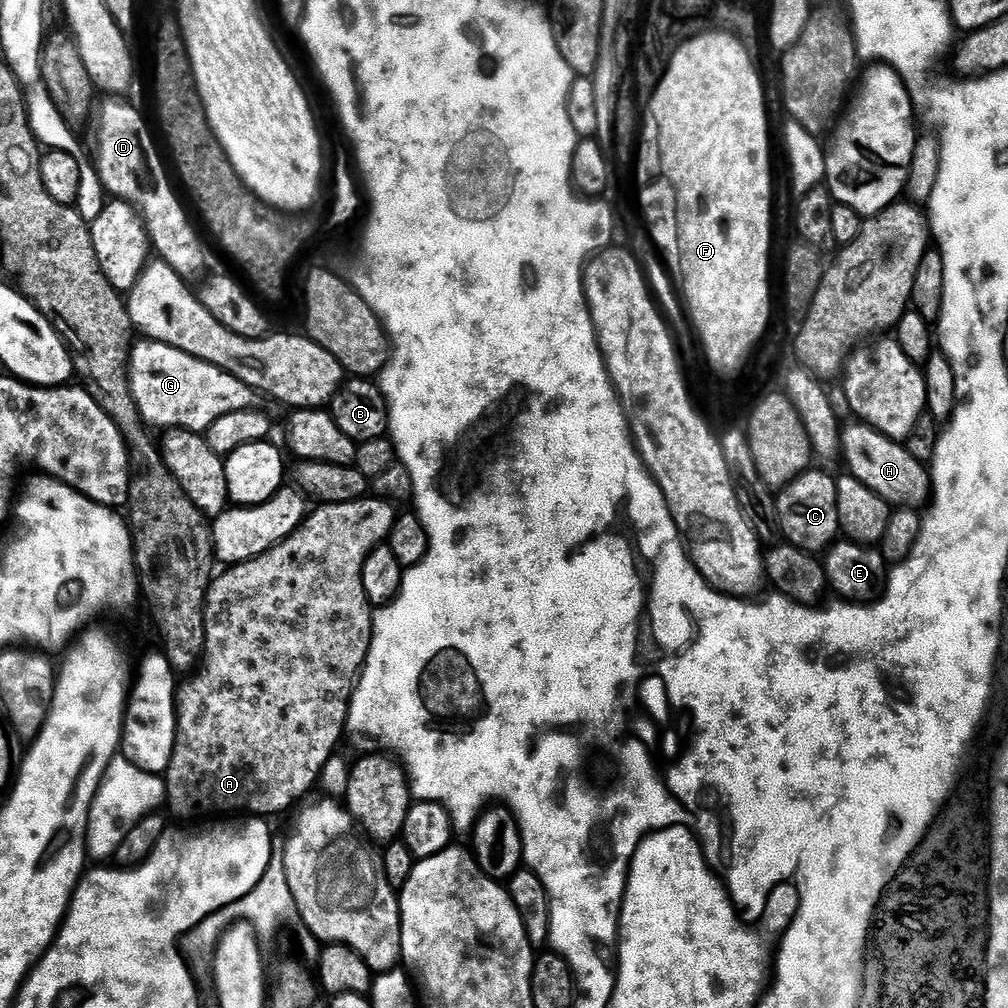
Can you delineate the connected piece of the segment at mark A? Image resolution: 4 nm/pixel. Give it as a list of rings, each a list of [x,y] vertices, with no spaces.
[[[361,498],[351,500],[350,502],[342,502],[341,504],[320,504],[316,509],[309,511],[302,523],[292,534],[286,537],[282,542],[278,542],[270,550],[266,550],[266,554],[262,554],[253,560],[247,560],[241,564],[234,564],[223,569],[224,573],[217,575],[215,579],[208,585],[208,597],[204,600],[204,649],[202,651],[202,659],[199,661],[198,667],[191,673],[193,675],[188,681],[179,685],[176,694],[176,741],[174,742],[174,750],[170,758],[170,766],[166,773],[166,804],[172,807],[172,812],[182,819],[188,820],[184,822],[196,822],[199,816],[212,816],[208,818],[216,818],[219,812],[236,812],[232,814],[247,814],[252,818],[272,818],[275,812],[284,812],[291,804],[296,804],[311,788],[317,787],[320,779],[320,772],[326,766],[328,759],[337,751],[336,748],[340,744],[340,735],[343,737],[346,732],[348,722],[348,701],[352,698],[354,685],[364,667],[365,660],[368,659],[368,647],[372,645],[372,618],[374,615],[373,605],[368,603],[366,598],[366,590],[362,586],[362,566],[366,566],[366,558],[370,558],[370,554],[374,549],[381,547],[387,541],[391,534],[392,527],[398,517],[397,509],[390,500],[378,500],[375,498]]]

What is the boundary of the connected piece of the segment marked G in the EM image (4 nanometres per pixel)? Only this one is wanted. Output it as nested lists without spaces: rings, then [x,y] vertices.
[[[140,338],[133,343],[128,358],[128,381],[140,417],[153,429],[185,428],[187,432],[204,434],[223,415],[257,407],[258,393],[246,382],[238,382],[234,374],[226,374],[226,370],[218,370],[210,362],[202,362],[157,340]]]

